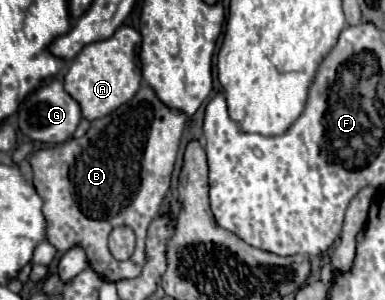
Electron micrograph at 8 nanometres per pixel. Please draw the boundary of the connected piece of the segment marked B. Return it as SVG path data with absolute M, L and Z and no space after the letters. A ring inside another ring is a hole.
M141 86L139 92L123 104L113 114L93 120L91 128L83 138L71 138L63 144L57 144L53 148L37 150L29 156L29 164L33 168L33 184L39 192L39 196L45 200L43 214L49 222L47 228L47 240L61 252L69 252L75 246L81 246L87 254L89 266L105 280L105 282L119 282L127 278L137 278L141 274L141 268L145 264L145 236L149 222L159 214L161 202L169 190L171 184L171 172L175 166L179 140L185 128L185 116L169 110L165 104L161 104L155 96L155 92L149 86ZM115 226L129 226L133 228L137 236L135 254L125 260L117 262L109 248L107 238L111 228Z

